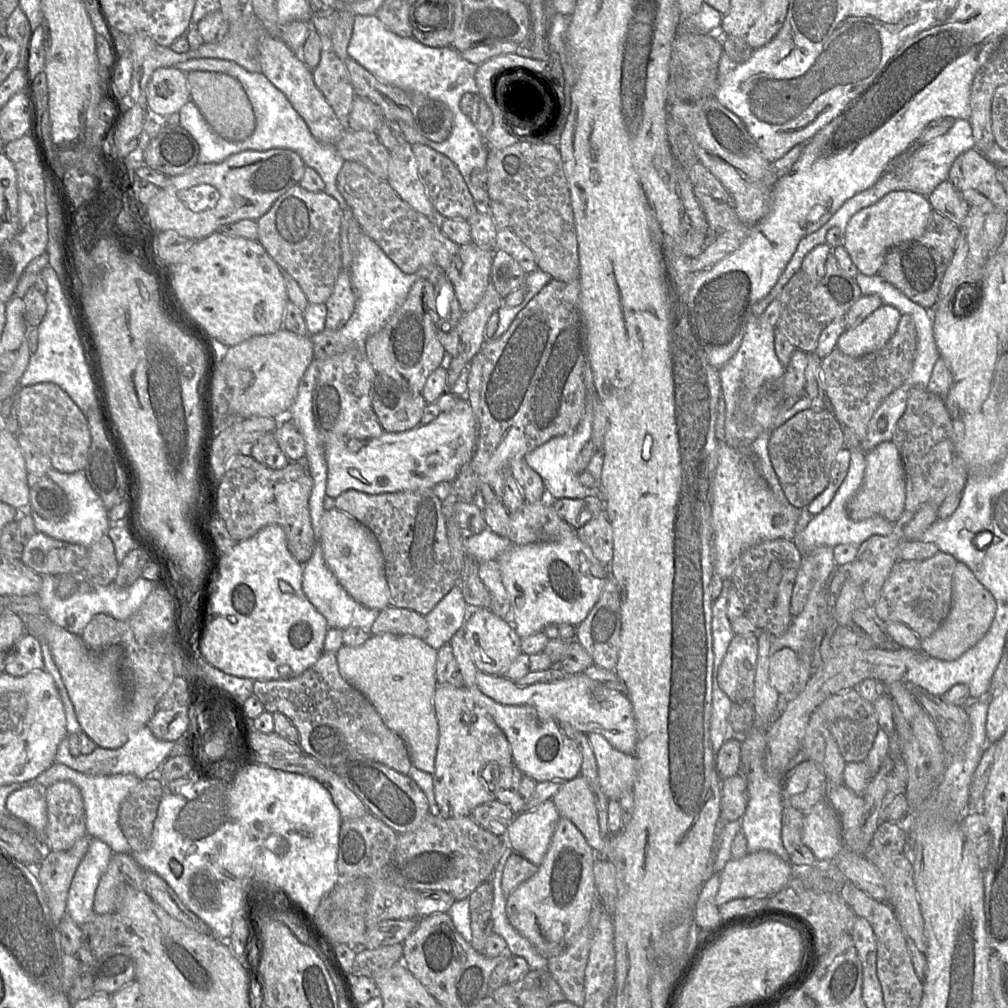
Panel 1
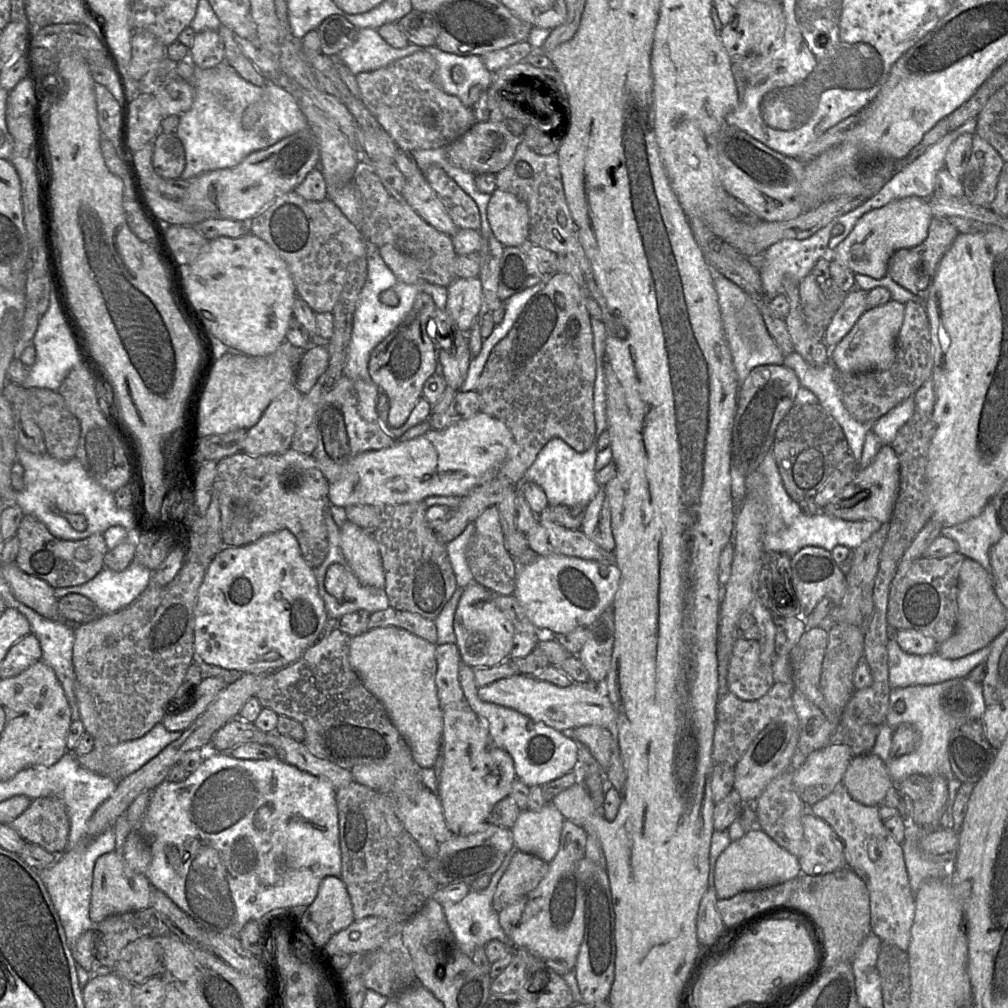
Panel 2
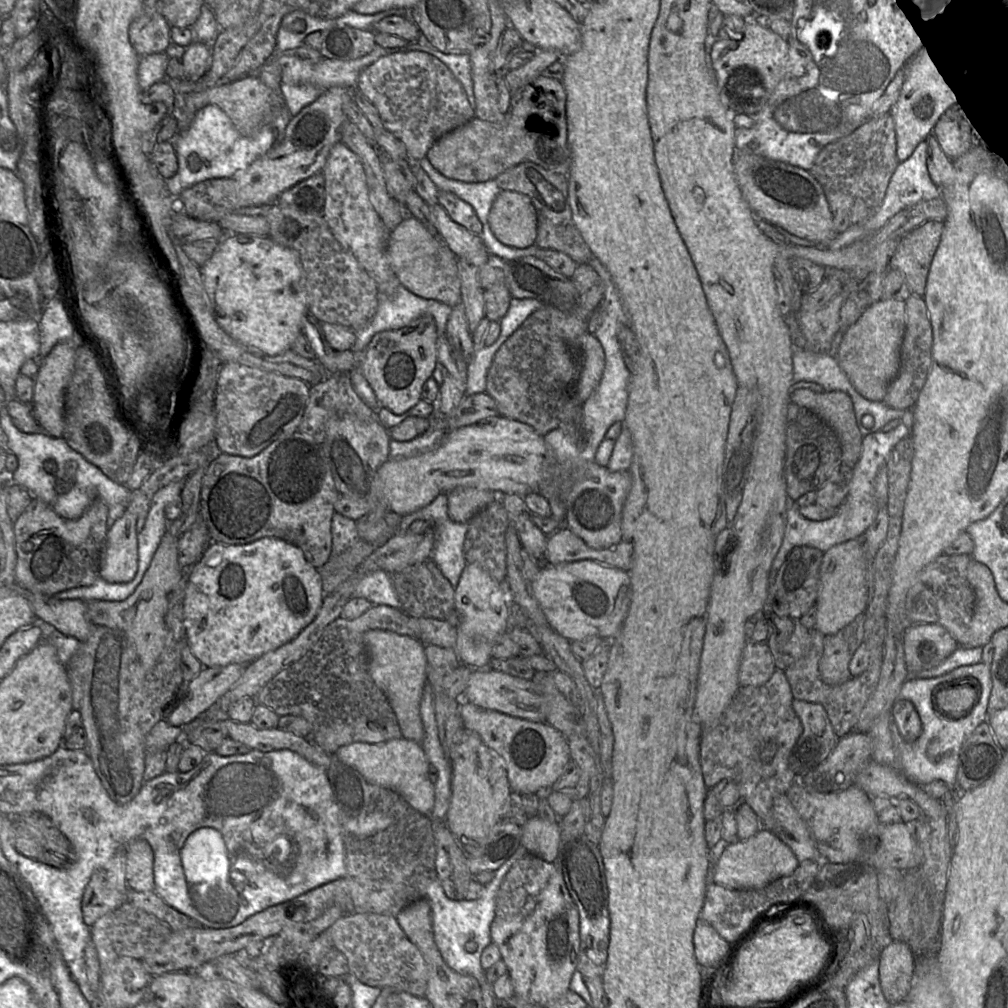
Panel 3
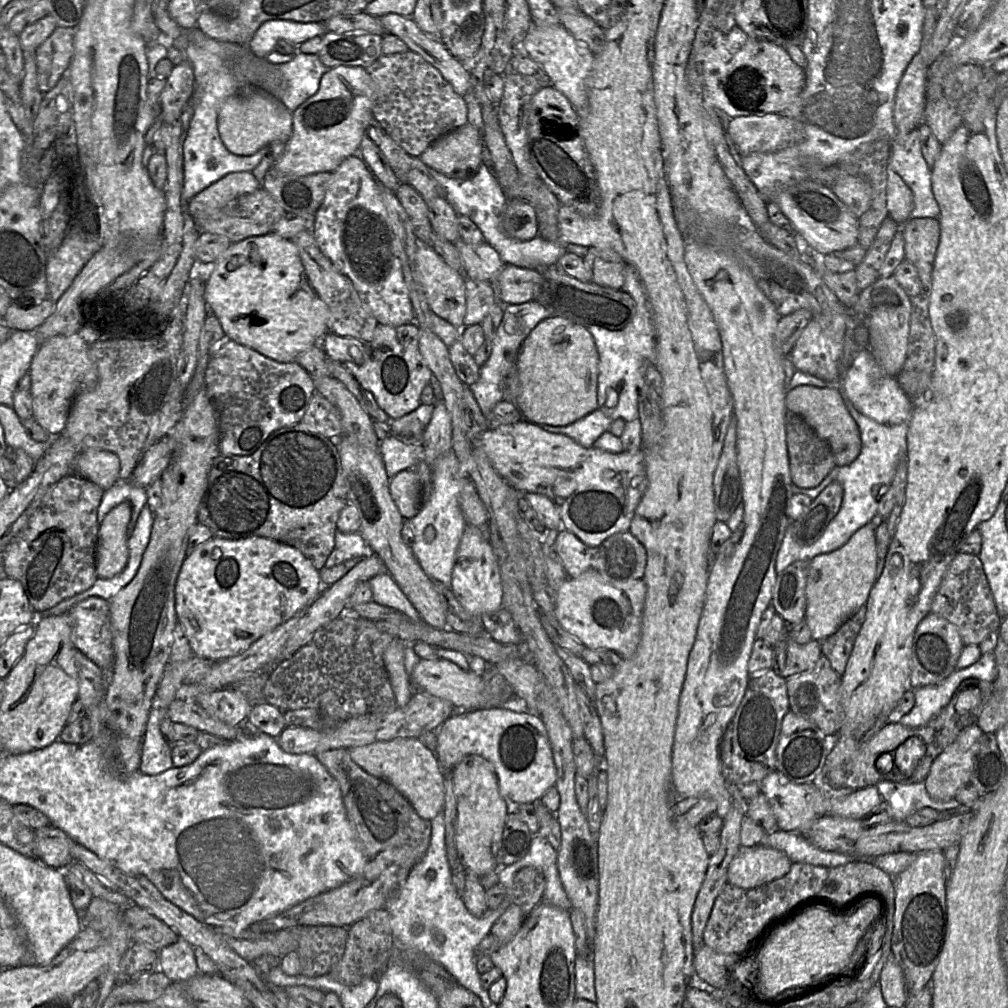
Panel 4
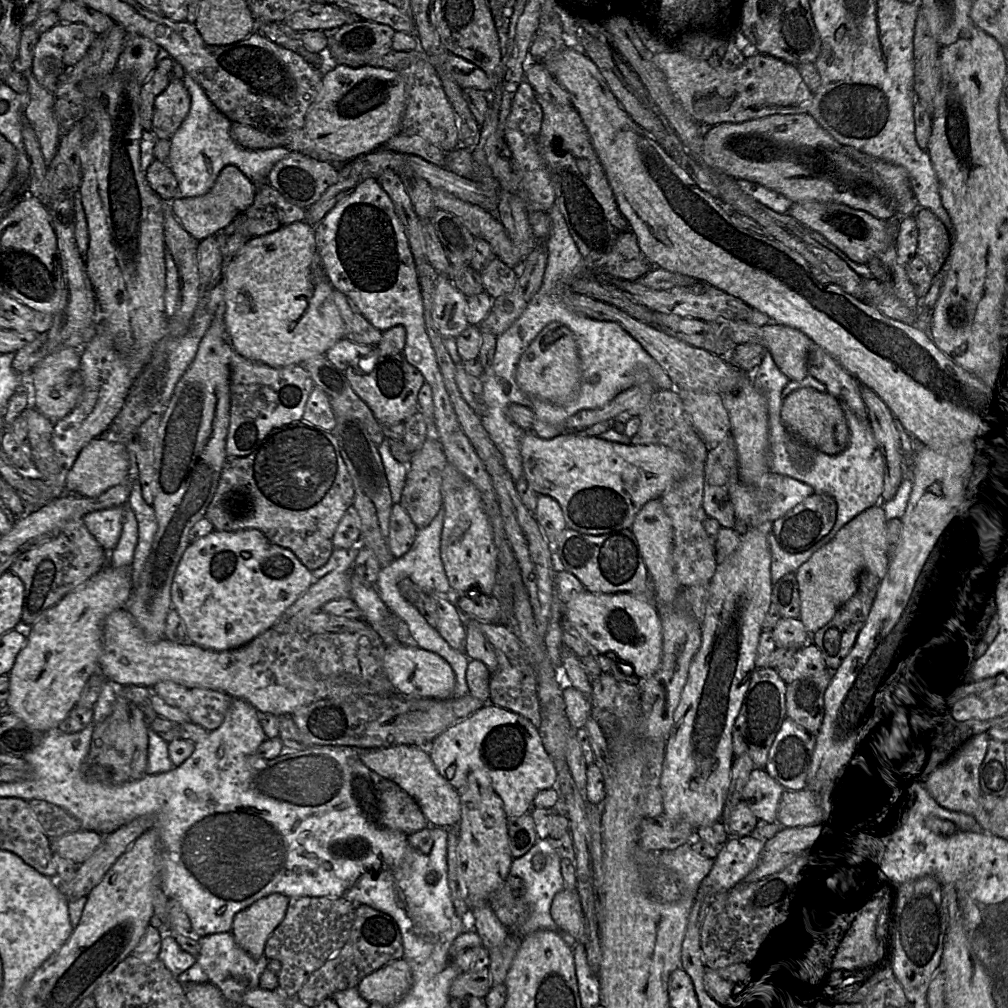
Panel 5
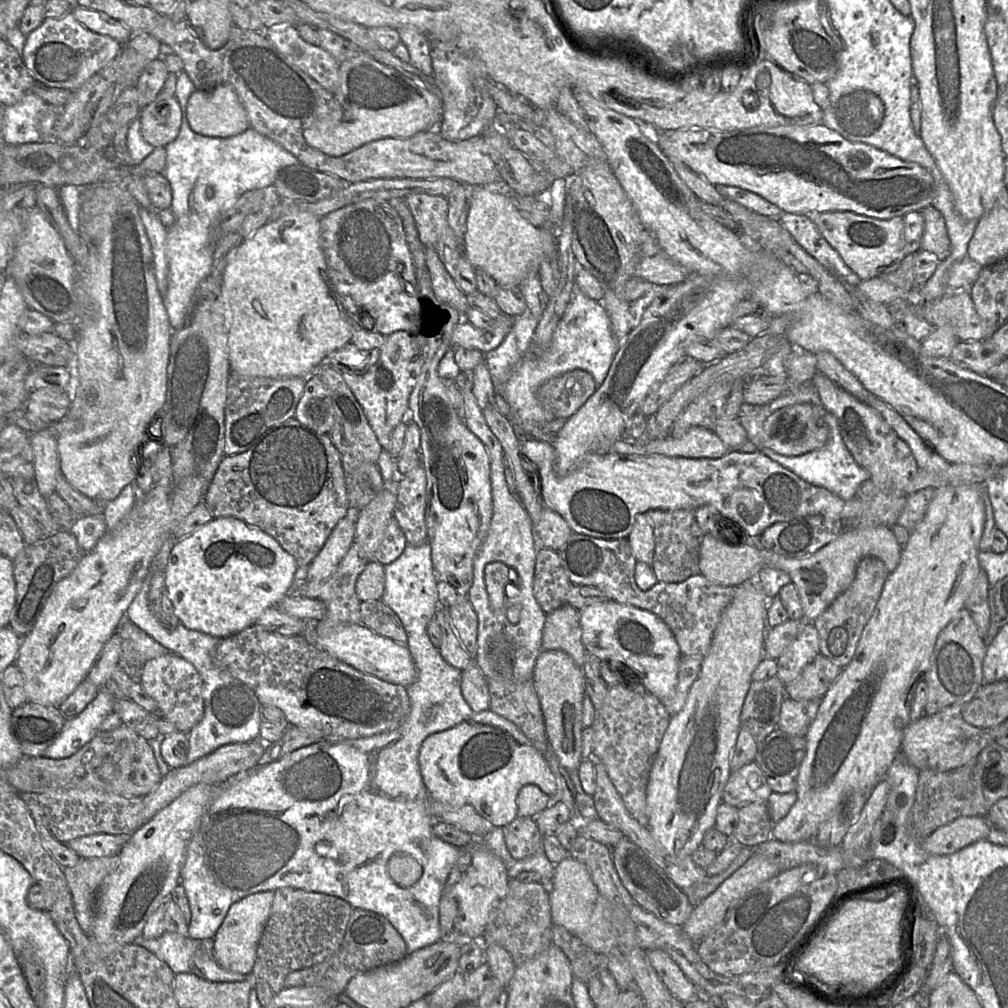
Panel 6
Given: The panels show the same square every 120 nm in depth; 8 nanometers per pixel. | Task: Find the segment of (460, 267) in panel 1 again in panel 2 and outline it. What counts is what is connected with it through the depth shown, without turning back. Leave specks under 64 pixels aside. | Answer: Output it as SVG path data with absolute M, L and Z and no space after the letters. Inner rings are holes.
M479 276L475 278L455 278L447 286L446 310L458 328L467 334L478 315L485 310Z

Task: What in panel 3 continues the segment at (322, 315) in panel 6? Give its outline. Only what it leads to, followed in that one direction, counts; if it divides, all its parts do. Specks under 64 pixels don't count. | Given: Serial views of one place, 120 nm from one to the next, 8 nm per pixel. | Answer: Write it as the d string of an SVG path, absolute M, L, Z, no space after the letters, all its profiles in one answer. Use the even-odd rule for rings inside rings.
M239 233L227 234L221 239L211 258L200 268L204 287L209 297L215 319L229 336L270 356L275 356L288 349L292 349L294 341L302 332L302 321L305 314L308 312L305 276L299 253L296 250L278 244L269 236Z

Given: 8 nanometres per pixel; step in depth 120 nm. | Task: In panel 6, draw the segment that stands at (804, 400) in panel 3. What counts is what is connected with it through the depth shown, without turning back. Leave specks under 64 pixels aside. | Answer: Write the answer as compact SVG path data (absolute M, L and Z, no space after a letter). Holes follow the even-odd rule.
M808 403L788 405L773 412L763 424L763 445L785 456L800 456L823 448L829 440L829 428L821 417L823 413L822 408Z

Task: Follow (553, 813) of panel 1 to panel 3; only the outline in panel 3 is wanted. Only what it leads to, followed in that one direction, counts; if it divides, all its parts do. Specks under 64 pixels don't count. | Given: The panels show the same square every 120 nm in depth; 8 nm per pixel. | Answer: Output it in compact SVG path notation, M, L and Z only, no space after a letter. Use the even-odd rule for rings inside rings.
M538 815L531 816L521 829L521 846L547 862L556 861L561 837L560 819L552 822Z

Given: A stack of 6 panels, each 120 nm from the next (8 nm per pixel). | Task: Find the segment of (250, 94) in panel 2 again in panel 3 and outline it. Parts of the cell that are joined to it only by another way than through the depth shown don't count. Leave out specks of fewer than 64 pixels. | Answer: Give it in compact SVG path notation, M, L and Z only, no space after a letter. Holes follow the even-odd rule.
M208 104L198 110L188 128L179 132L173 140L178 158L178 169L172 178L166 180L169 192L178 198L185 189L199 182L217 178L233 178L282 141L292 117L289 111L285 110L273 120L275 128L261 126L253 135L244 136L219 106Z

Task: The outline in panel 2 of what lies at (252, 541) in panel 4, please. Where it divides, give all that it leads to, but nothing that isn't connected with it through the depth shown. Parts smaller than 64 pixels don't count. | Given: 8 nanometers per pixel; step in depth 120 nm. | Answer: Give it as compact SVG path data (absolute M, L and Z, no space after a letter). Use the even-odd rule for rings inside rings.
M283 529L264 535L257 541L246 545L225 547L211 560L198 589L194 605L194 652L204 662L224 669L254 674L271 674L297 661L310 646L316 643L327 618L324 601L318 592L314 569L304 560L296 537L289 530Z

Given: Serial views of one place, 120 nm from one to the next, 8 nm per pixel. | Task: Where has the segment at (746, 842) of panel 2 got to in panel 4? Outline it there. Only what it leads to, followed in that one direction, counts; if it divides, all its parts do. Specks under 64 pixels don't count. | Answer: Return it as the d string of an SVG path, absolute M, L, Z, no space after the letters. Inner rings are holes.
M756 845L741 847L728 868L728 883L751 889L786 875L792 861L782 852Z

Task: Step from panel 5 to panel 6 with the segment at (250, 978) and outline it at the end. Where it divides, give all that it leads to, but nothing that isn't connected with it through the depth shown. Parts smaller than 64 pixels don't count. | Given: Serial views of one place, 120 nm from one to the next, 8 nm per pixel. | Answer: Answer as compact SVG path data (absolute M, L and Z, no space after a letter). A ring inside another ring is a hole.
M202 939L194 955L195 965L200 969L205 979L214 983L241 982L247 975L234 973L223 969L213 955L213 939Z

